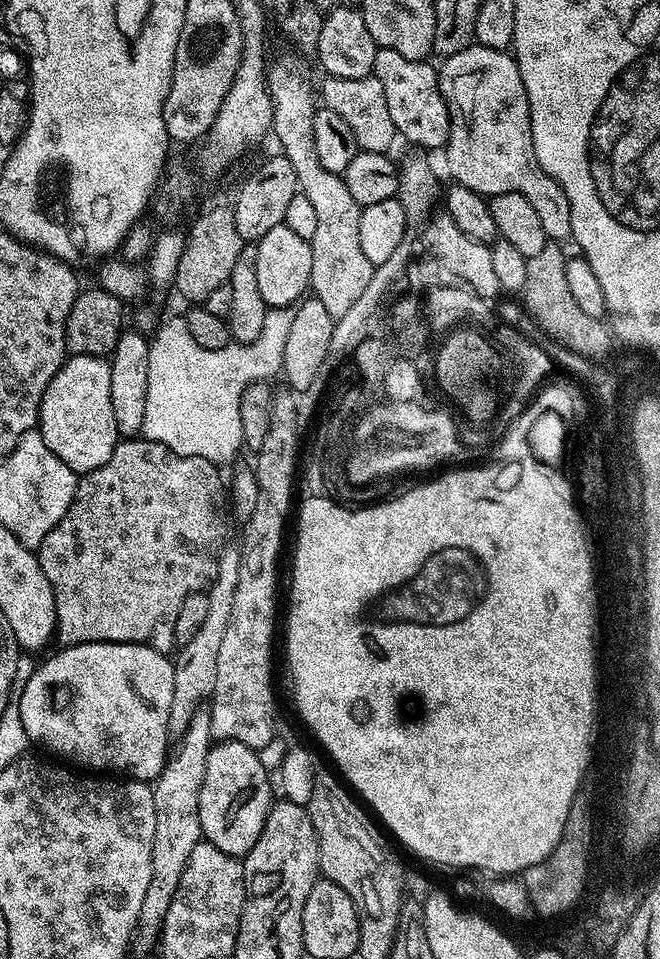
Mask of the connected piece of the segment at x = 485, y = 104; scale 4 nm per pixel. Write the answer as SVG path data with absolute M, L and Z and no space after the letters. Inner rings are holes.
M473 42L467 48L458 50L458 54L443 57L441 64L444 65L438 68L440 89L452 123L446 145L451 179L486 198L511 192L522 194L522 198L534 206L549 241L571 241L570 202L566 198L566 190L562 190L562 186L558 186L558 182L554 182L554 178L550 178L550 174L546 174L546 170L542 170L536 161L530 130L530 102L526 98L526 86L522 82L515 55Z

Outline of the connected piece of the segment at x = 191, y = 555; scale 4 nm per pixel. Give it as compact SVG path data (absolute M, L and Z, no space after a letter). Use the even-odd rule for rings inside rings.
M124 438L117 444L114 454L110 454L110 462L98 466L98 470L83 473L77 479L76 493L68 512L60 519L58 526L54 526L50 534L46 534L38 549L42 574L46 574L56 599L54 636L57 641L61 640L59 643L63 647L73 648L79 644L144 644L165 654L171 653L177 647L174 622L178 622L178 610L191 592L202 592L212 587L212 580L218 574L220 554L226 547L224 535L228 532L230 500L226 495L226 480L220 477L220 472L221 469L206 458L183 456L162 446L162 442L143 438Z

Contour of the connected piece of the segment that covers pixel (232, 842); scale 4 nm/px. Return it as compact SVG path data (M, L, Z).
M225 740L208 752L206 778L200 795L200 830L207 843L218 846L226 854L243 858L258 842L262 826L272 809L274 784L268 781L268 772L259 760L257 749L242 746L242 742Z

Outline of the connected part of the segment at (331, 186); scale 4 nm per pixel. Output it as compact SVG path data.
M292 56L273 59L268 73L268 92L272 96L272 127L280 139L282 155L290 158L294 166L299 191L310 198L314 205L314 219L318 222L314 238L310 241L314 254L311 295L333 318L338 318L354 306L354 302L366 290L366 282L372 277L373 264L362 254L362 242L358 242L358 222L361 204L354 202L354 194L346 186L343 175L326 170L314 154L314 114L318 107L318 96L312 93L312 84L304 68L296 64Z

